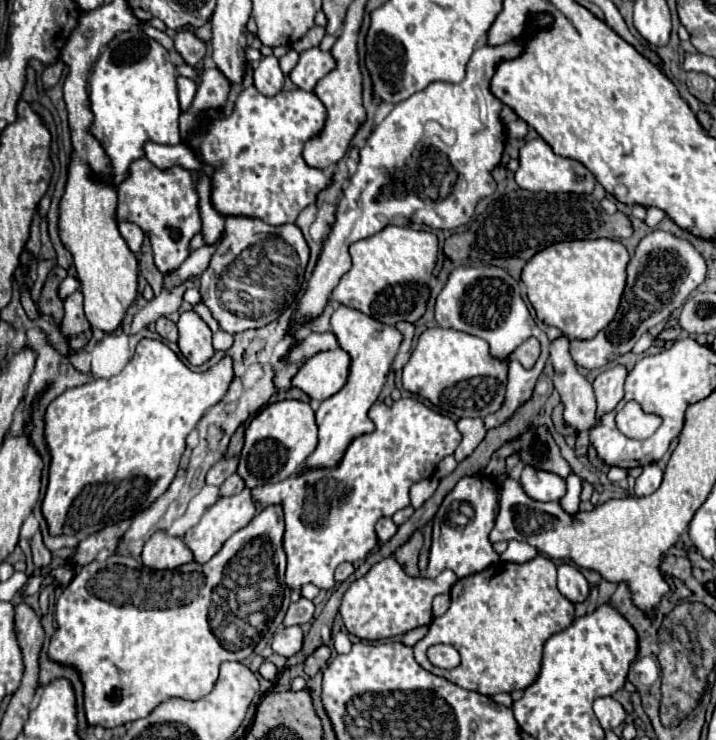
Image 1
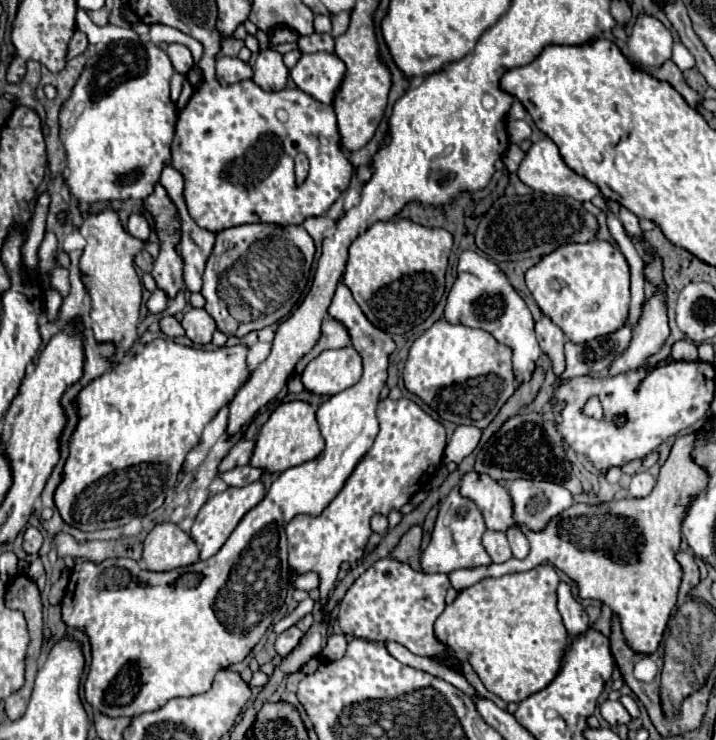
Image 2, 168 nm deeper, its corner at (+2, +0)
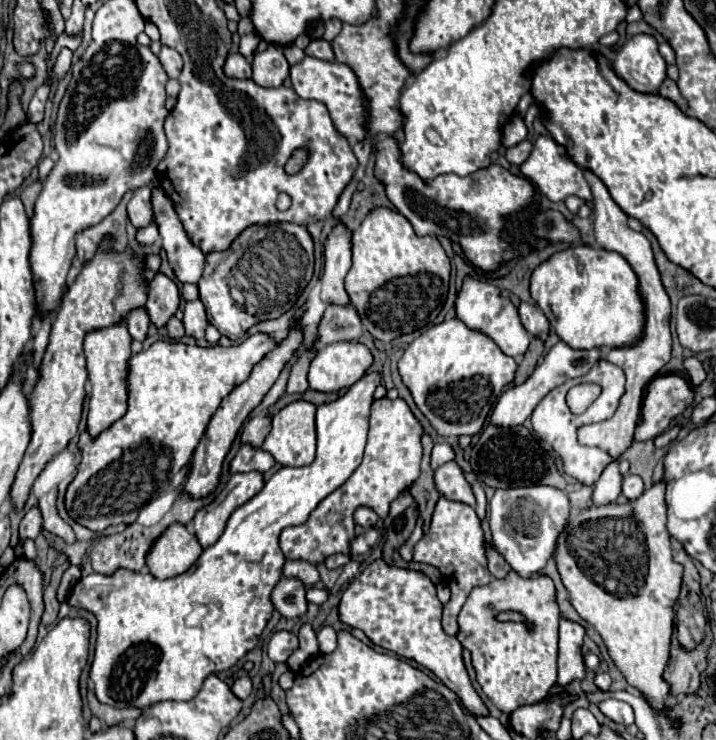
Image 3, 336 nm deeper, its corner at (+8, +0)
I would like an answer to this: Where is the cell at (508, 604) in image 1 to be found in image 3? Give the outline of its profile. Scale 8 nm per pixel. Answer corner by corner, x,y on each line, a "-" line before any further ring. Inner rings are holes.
510,571
504,579
492,579
488,585
474,587
468,595
460,615
458,615
458,641
472,653
476,679
486,693
486,697
504,713
512,713
516,707
532,705
540,699
544,699
550,689
556,685
558,669
558,603
556,603
556,589
554,581
548,575
532,575
532,577
520,577
516,571
-
504,611
516,611
522,613
528,619
526,623
516,621
498,621
496,615

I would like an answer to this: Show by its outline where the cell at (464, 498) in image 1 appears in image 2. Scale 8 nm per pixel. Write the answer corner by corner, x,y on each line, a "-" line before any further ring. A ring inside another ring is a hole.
454,487
450,495
440,503
438,519
432,531
432,541
420,555
422,571
424,573
450,573
454,569
474,569
480,565
490,565
492,559
480,541
484,531
486,531
486,525
484,525
484,519
480,517
478,507
470,499
462,497
458,489

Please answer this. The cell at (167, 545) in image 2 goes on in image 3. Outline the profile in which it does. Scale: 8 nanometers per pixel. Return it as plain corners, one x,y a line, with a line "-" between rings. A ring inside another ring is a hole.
172,523
150,545
146,553
146,565
154,577
168,579
188,571
196,563
200,553
202,547
196,535
182,523

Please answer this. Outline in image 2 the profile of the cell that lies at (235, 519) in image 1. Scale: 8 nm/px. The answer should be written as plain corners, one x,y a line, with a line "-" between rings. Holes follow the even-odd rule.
254,481
254,483
246,485
246,487
228,487
226,491
216,493
214,497
210,497
202,505
202,509
200,509
200,513
198,513
198,517
196,517
194,525
192,525
192,531
190,531
192,539
196,541
196,545
200,549
200,559
210,559
212,555
216,555
220,551
220,547
226,543
226,539
230,537
230,533
234,531
234,527
240,523
240,519
252,507
256,507
262,501
264,493
266,491
264,491
262,481

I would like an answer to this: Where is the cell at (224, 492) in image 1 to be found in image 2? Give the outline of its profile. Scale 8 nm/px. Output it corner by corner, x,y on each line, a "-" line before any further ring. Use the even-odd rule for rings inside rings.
242,465
236,469
230,469
226,473
222,473
222,479
230,485
230,487
244,487
252,481
258,481
264,475
264,469
256,469
252,465

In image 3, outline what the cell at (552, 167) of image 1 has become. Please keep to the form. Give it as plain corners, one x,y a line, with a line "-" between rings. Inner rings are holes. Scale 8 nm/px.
540,135
540,137
534,141
534,149
532,149
530,157
520,165
520,173
522,173
542,195
546,195
550,201
564,201
564,199
570,197
570,195
576,195
576,197
580,197
580,199
586,201
586,203
592,203
592,201
594,201
594,195
592,195
592,191
590,191
590,187
588,187
588,183
586,183
586,179
584,179
584,175
582,175
582,169
580,169
578,165
574,165
574,163
566,157
564,149
562,149
560,145
556,145
554,139
548,137
548,135

